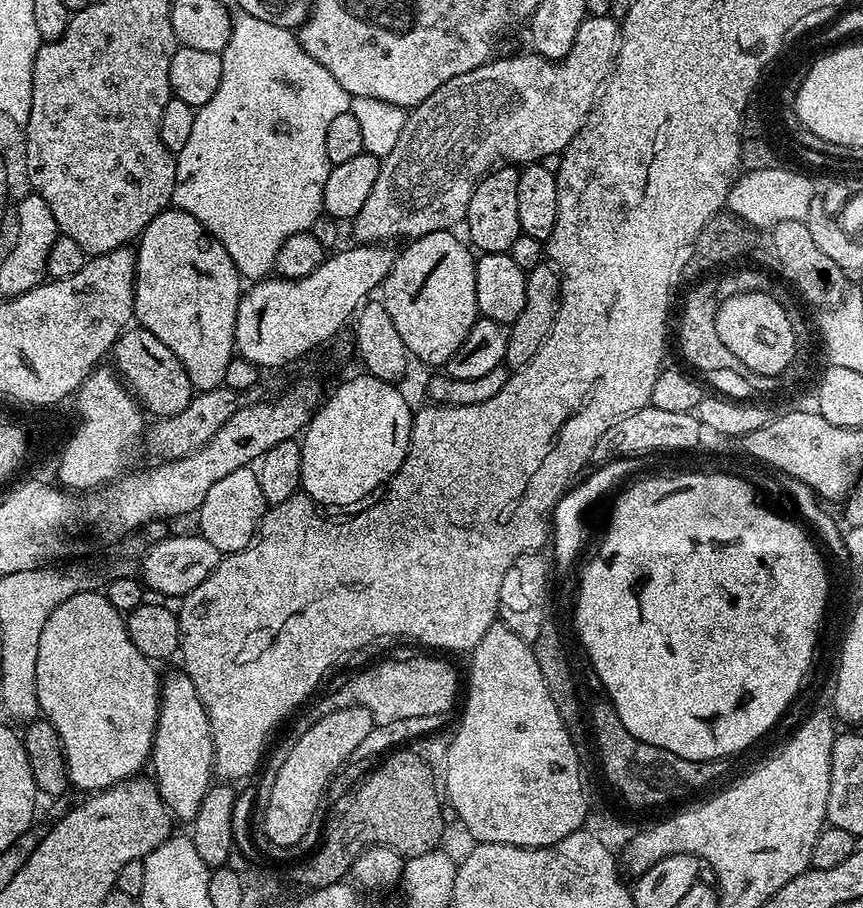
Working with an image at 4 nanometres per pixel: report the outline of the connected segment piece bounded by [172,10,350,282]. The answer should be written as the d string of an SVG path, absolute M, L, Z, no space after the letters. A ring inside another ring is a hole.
M239 10L233 11L231 17L232 33L226 42L224 51L220 53L222 82L218 85L214 98L210 98L210 102L206 102L202 107L196 109L190 139L186 141L186 146L182 146L180 152L175 153L176 185L172 195L172 204L186 214L198 218L198 222L202 222L205 230L218 242L224 244L226 254L230 254L241 277L245 281L255 282L273 275L278 250L282 250L282 244L286 242L286 238L299 232L309 231L314 221L323 213L322 190L326 188L326 178L330 167L326 158L326 130L330 127L330 122L334 122L334 118L338 118L338 114L346 114L350 111L350 97L346 90L342 90L342 86L338 86L334 74L330 74L330 70L326 70L326 66L322 66L322 62L310 58L310 54L306 54L306 50L302 50L300 37L293 29L274 26L274 22L262 22Z

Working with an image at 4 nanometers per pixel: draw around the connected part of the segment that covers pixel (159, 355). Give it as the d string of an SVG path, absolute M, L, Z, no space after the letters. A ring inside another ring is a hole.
M139 326L129 327L116 340L110 356L111 359L116 359L115 371L119 373L141 405L151 415L153 412L153 417L163 418L182 414L182 410L190 406L194 389L182 362L178 362L178 358L174 358L174 350L158 342L158 338L150 334L150 330Z

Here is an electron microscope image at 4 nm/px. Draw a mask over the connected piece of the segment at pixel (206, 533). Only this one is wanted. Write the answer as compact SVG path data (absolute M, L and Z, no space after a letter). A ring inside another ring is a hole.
M249 466L239 468L226 478L214 482L210 486L206 498L202 498L202 506L198 513L200 528L198 534L210 542L222 554L241 552L255 541L260 526L260 519L264 517L266 505L262 498L262 486L256 477L257 469Z

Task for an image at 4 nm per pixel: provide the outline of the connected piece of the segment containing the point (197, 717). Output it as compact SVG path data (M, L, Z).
M182 670L165 675L160 686L160 713L152 739L150 768L156 771L156 786L169 813L177 821L191 822L214 783L214 742L204 700L198 698L194 682Z

